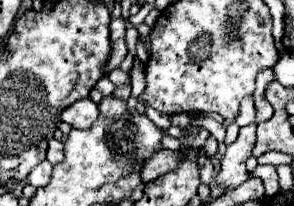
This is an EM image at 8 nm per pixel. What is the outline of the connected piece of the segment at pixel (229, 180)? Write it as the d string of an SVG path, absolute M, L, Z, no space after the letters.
M251 122L249 126L243 126L239 130L237 140L227 146L227 152L221 162L221 170L215 178L217 184L221 184L223 188L237 188L249 178L245 170L245 160L251 156L251 150L255 146L255 140L257 140L255 132L257 132L257 124Z

